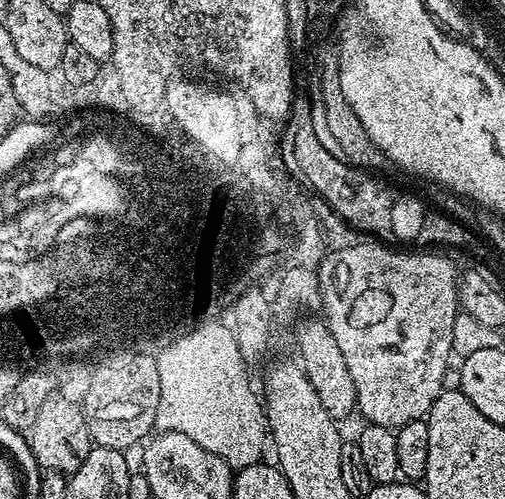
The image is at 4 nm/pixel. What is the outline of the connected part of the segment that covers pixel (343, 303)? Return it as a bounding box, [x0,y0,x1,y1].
[322,245,460,430]

